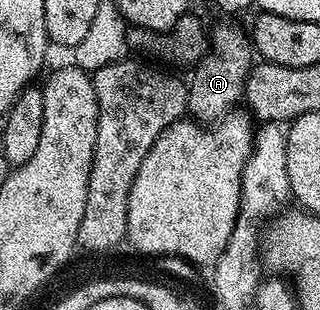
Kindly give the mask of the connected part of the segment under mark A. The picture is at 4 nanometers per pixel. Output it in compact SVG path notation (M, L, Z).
M223 22L209 34L209 49L190 71L187 88L187 114L200 124L214 124L244 101L243 90L253 65L253 45L248 31L238 30L231 22Z

